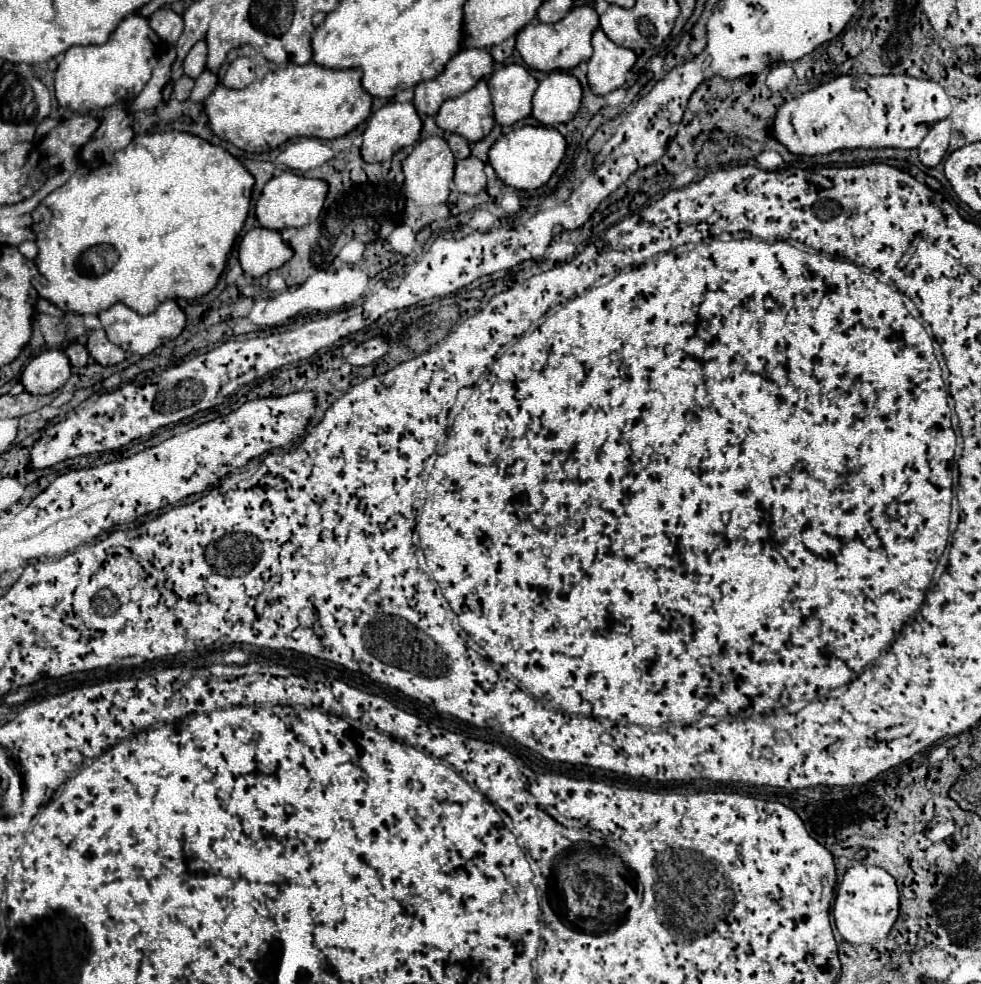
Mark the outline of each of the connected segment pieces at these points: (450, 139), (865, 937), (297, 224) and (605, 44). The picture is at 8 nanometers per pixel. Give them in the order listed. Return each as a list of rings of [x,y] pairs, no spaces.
[[[445,132],[445,140],[447,140],[447,144],[451,146],[451,150],[453,150],[453,154],[457,158],[467,158],[471,154],[469,142],[463,136],[459,136],[455,132]]]
[[[855,864],[845,874],[841,884],[835,888],[835,902],[833,902],[833,920],[837,932],[851,944],[867,944],[881,940],[891,930],[897,918],[897,884],[891,874],[883,868]]]
[[[289,170],[273,176],[261,190],[253,214],[255,220],[263,226],[263,228],[271,228],[271,230],[283,230],[287,226],[293,228],[301,228],[305,224],[309,224],[311,220],[315,220],[315,216],[319,216],[319,210],[323,206],[325,200],[325,182],[321,180],[313,180],[313,178],[303,178],[299,174],[293,174]]]
[[[601,28],[591,34],[593,54],[587,64],[587,80],[595,94],[607,94],[609,90],[625,82],[625,74],[635,62],[635,52],[631,48],[611,42]]]

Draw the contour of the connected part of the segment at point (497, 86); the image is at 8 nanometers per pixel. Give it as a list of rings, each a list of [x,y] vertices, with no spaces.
[[[499,66],[489,76],[489,90],[495,106],[495,120],[499,124],[513,124],[531,112],[531,98],[537,80],[521,66]]]

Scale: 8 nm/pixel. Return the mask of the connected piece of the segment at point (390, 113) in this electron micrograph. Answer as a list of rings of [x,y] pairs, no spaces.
[[[411,102],[385,104],[367,118],[367,128],[361,142],[363,162],[389,160],[399,148],[417,140],[421,120]]]

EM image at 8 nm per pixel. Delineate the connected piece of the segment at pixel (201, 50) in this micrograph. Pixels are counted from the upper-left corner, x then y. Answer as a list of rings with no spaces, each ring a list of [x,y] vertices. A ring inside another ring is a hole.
[[[201,38],[185,56],[183,60],[183,74],[189,74],[191,78],[197,78],[203,68],[205,68],[205,60],[207,60],[207,42],[205,38]]]

